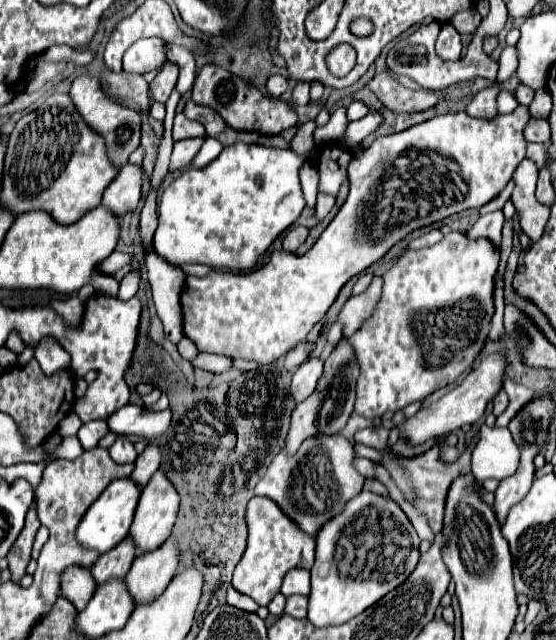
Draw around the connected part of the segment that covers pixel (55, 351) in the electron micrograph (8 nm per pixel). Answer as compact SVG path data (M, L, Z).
M44 337L35 349L34 357L45 375L60 369L69 369L71 357L53 337Z

